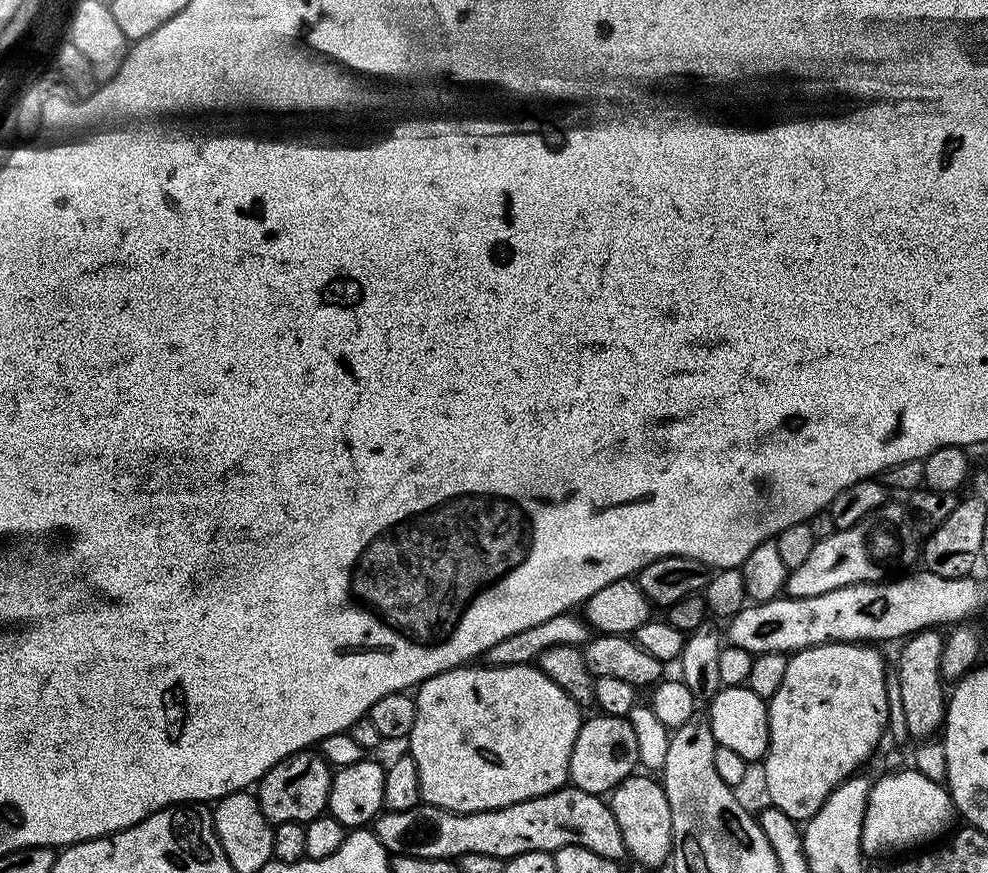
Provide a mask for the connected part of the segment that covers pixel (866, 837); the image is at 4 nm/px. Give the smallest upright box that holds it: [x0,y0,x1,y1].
[861,770,954,857]

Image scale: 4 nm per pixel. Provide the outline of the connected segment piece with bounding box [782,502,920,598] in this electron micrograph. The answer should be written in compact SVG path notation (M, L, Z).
M889 502L878 510L872 512L862 522L852 527L834 530L830 535L819 537L810 550L810 555L801 566L791 569L783 583L785 595L790 597L814 597L815 595L829 593L830 590L840 589L842 586L859 583L879 583L896 568L910 565L920 556L920 538L915 523L910 520L909 511L901 504Z

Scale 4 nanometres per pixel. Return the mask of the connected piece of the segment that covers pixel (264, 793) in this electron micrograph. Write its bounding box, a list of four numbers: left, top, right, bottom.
[258,750,333,826]

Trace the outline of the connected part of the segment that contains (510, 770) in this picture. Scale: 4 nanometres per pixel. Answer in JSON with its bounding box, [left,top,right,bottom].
[406,663,582,812]

